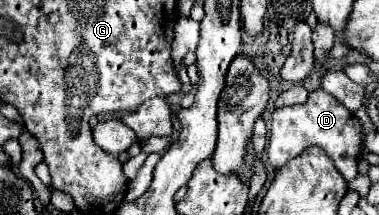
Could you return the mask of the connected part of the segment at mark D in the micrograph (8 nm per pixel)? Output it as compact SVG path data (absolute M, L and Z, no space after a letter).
M317 89L309 93L309 99L305 105L293 105L275 109L273 123L271 123L271 137L269 137L269 163L279 169L289 159L301 155L307 147L319 145L329 153L339 173L351 181L357 175L357 163L359 163L359 151L361 151L361 125L359 119L345 109L343 103L339 103L333 95L329 95L323 89Z

